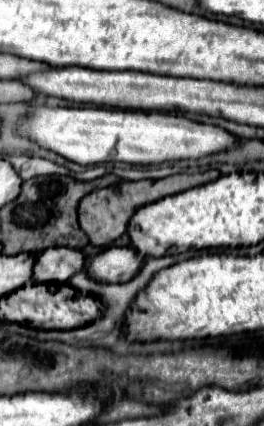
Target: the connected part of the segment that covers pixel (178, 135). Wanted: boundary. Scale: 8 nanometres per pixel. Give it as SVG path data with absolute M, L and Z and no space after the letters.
M34 107L28 119L18 125L20 135L38 145L56 151L58 155L80 163L122 161L130 165L156 165L164 161L200 159L206 155L230 151L240 143L240 137L218 125L196 123L182 115L162 111L120 111L120 109L70 109L70 107Z

